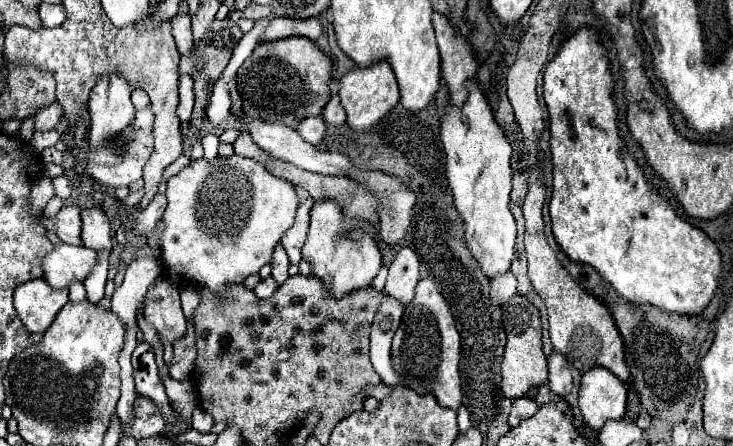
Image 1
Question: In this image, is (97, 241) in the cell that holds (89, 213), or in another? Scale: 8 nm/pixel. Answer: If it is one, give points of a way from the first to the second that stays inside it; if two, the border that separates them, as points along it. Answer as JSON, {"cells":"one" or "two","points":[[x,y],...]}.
{"cells":"one","points":[[97,221]]}

